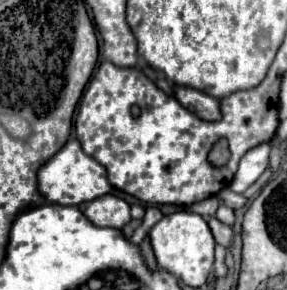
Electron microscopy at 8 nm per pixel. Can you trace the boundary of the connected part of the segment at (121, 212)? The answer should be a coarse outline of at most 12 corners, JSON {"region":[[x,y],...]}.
{"region":[[115,195],[85,201],[79,209],[97,227],[121,229],[129,203]]}

